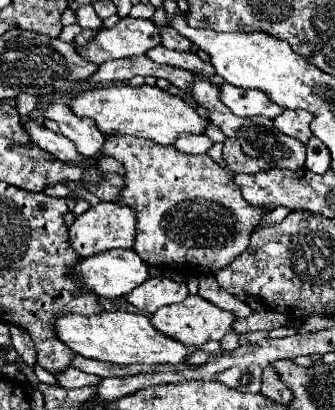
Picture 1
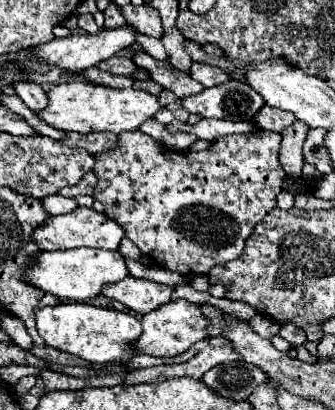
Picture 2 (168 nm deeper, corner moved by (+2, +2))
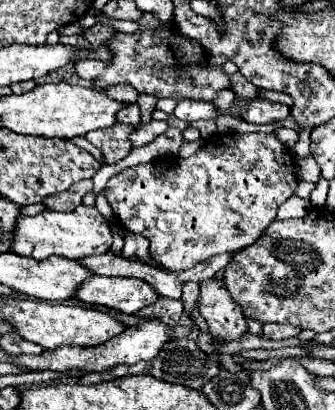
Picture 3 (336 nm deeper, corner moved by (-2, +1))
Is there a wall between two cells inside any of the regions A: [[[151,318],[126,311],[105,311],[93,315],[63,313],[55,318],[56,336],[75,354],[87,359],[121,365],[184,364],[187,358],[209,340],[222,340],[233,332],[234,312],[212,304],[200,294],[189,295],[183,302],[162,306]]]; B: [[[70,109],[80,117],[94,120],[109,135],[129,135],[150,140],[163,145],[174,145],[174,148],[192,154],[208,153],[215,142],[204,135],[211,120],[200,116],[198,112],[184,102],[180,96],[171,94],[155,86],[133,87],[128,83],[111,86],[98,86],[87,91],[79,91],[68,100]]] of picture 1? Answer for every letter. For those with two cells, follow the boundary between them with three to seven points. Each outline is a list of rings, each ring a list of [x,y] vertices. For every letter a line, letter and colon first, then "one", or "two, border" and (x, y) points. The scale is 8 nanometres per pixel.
A: two, border (149, 318), (149, 321), (159, 331), (178, 339), (185, 345), (199, 347)
B: two, border (203, 135), (182, 134), (174, 145)

